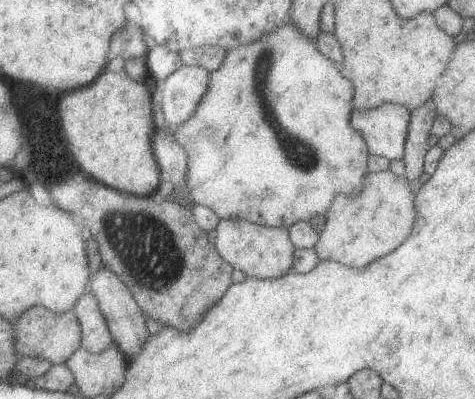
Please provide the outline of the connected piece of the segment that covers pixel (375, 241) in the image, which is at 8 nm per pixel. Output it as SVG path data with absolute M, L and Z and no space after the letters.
M389 168L367 173L360 193L350 197L338 195L332 203L326 215L326 229L320 233L314 247L320 260L332 259L348 267L364 267L402 245L408 239L408 233L412 233L417 211L411 181L406 175L397 176Z

